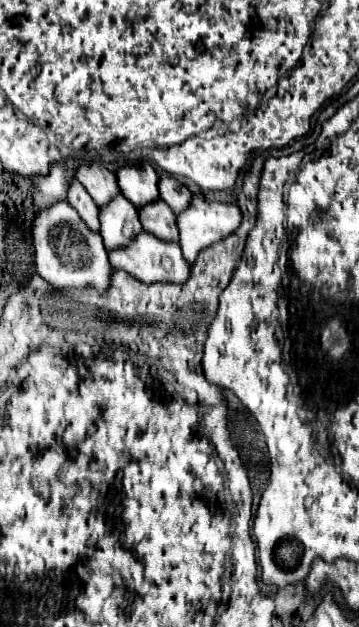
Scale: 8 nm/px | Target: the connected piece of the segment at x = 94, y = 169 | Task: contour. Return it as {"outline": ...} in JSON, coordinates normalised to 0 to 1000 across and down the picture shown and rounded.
{"outline":[[[267,262],[223,265],[206,284],[240,300],[240,306],[256,313],[256,319],[267,319],[273,329],[290,329],[295,322],[306,322],[318,313],[334,309],[323,297],[323,281],[290,265],[267,265]]]}

